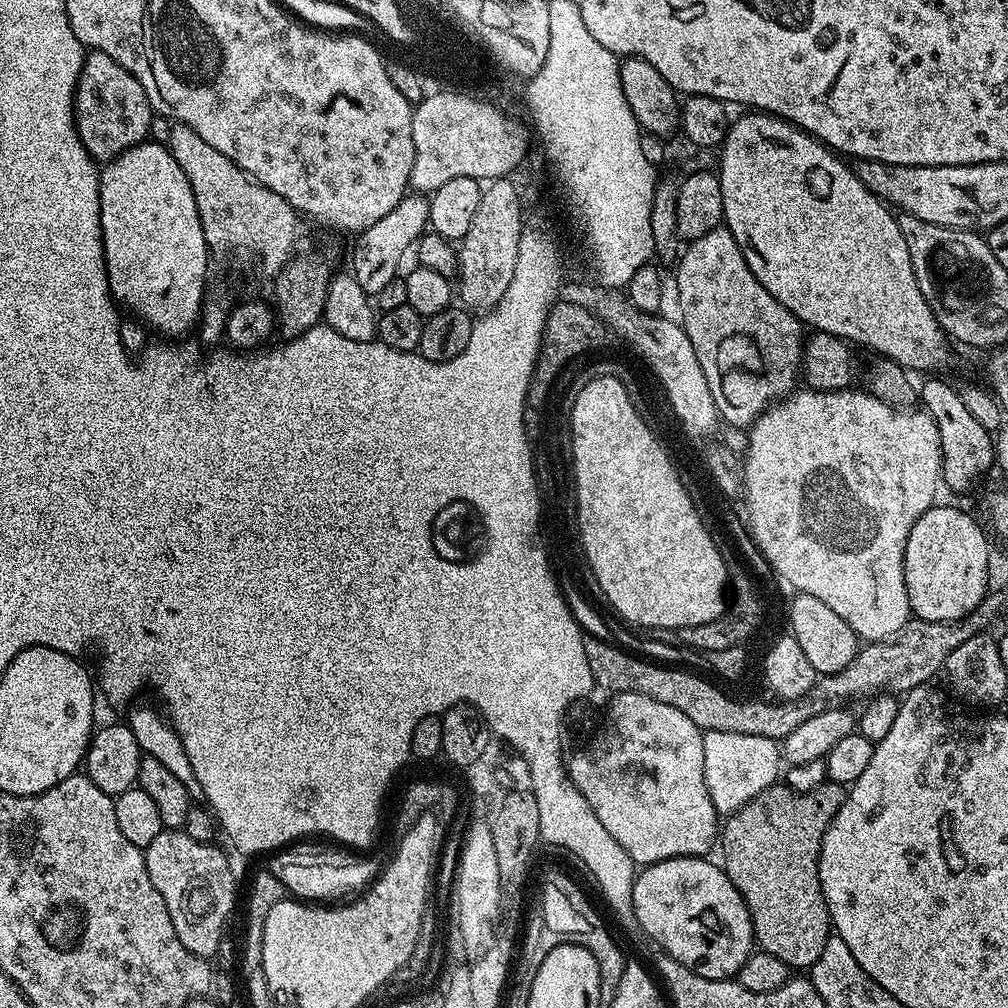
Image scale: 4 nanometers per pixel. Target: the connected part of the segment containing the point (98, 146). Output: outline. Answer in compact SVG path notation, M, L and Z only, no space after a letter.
M89 51L76 83L76 95L72 98L72 113L76 119L78 138L82 146L97 162L118 158L126 150L145 143L154 115L150 98L142 90L142 82L127 72L110 54Z

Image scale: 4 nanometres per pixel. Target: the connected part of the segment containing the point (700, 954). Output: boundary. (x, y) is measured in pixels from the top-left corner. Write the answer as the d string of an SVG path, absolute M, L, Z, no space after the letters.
M679 856L641 867L636 873L632 905L638 928L657 944L655 947L694 970L694 974L702 974L702 978L726 980L735 977L742 962L754 951L752 919L742 894L738 894L723 867L719 863L711 864L704 856Z

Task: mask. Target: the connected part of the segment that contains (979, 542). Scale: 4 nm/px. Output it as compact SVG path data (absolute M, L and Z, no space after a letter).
M934 506L914 522L904 555L904 577L912 616L917 620L948 622L970 614L990 592L988 540L980 524L960 508Z

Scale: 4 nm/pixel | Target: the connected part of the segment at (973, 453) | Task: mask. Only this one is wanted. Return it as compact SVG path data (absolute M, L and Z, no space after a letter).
M928 380L924 385L921 383L918 388L918 400L923 411L927 412L938 426L943 487L953 488L956 492L964 492L967 488L974 487L994 468L996 445L993 433L970 414L959 391L955 387L952 389L944 380Z

